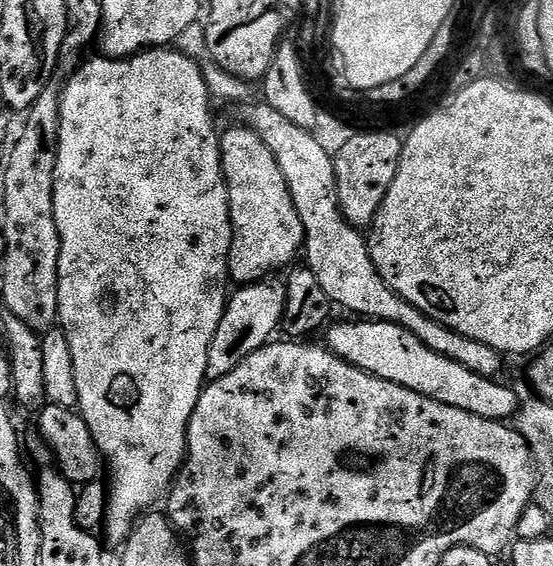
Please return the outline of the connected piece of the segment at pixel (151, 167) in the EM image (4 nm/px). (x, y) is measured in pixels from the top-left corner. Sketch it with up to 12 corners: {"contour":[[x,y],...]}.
{"contour":[[172,46],[61,96],[57,314],[127,544],[228,305],[214,101]]}

